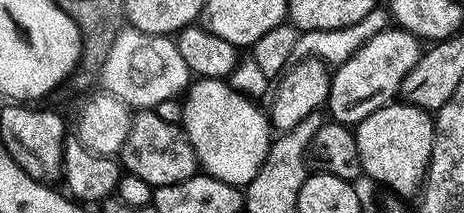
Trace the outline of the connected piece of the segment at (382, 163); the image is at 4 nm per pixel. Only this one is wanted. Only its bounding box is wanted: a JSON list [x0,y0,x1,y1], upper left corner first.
[354,101,436,196]

